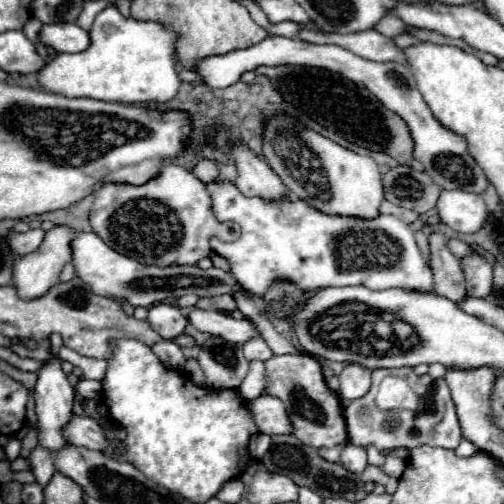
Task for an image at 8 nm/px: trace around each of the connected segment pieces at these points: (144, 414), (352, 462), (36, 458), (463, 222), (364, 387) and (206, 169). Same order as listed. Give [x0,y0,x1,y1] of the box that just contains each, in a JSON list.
[[101,339,257,503],[341,443,367,473],[29,447,57,487],[437,191,487,233],[339,363,371,401],[193,161,219,183]]

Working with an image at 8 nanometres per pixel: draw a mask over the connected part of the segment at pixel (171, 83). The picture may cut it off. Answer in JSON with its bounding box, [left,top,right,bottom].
[39,5,181,105]

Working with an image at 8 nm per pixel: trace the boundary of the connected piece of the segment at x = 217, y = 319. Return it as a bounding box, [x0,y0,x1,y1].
[189,309,261,343]

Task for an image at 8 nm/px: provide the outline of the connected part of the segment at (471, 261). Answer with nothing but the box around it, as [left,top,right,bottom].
[461,253,493,299]

